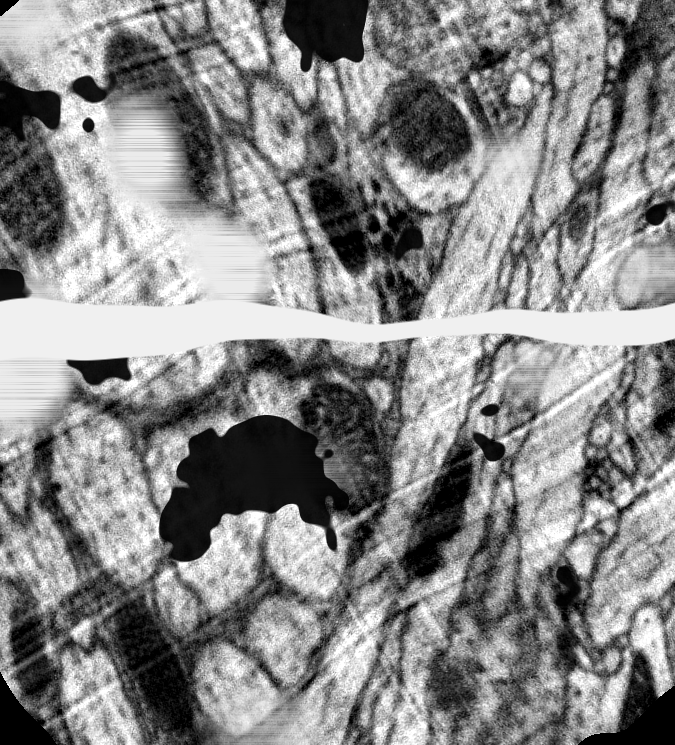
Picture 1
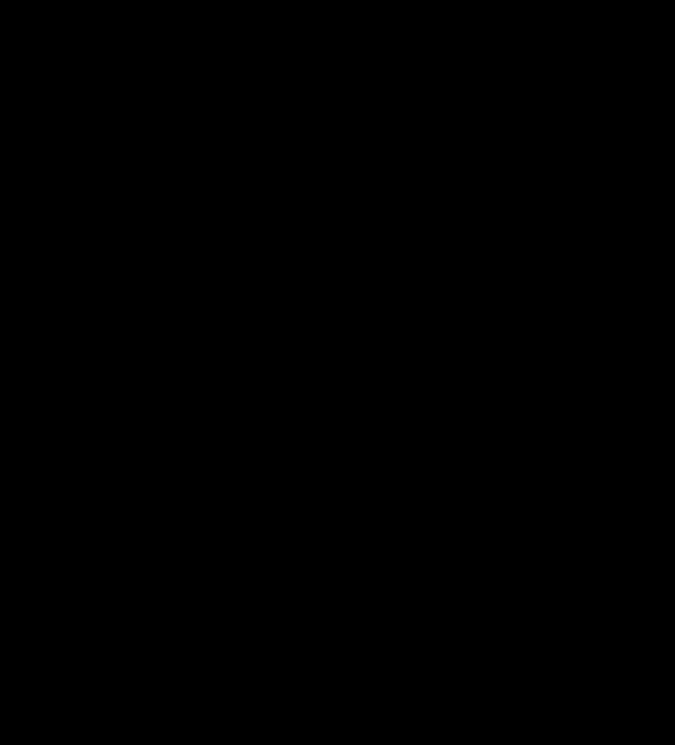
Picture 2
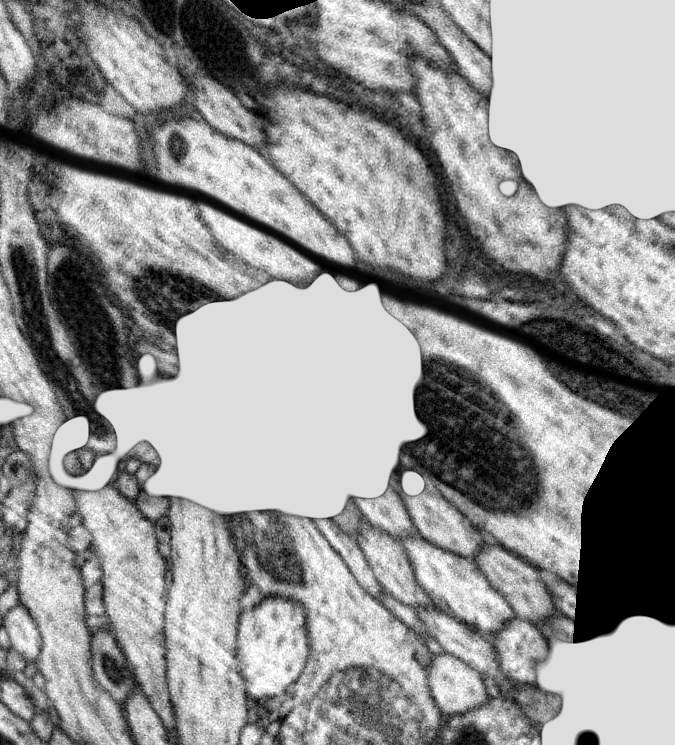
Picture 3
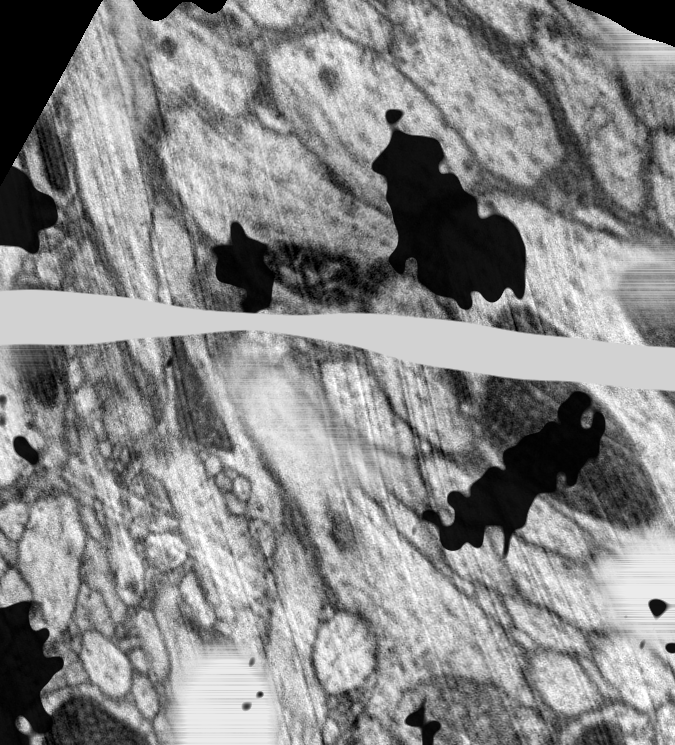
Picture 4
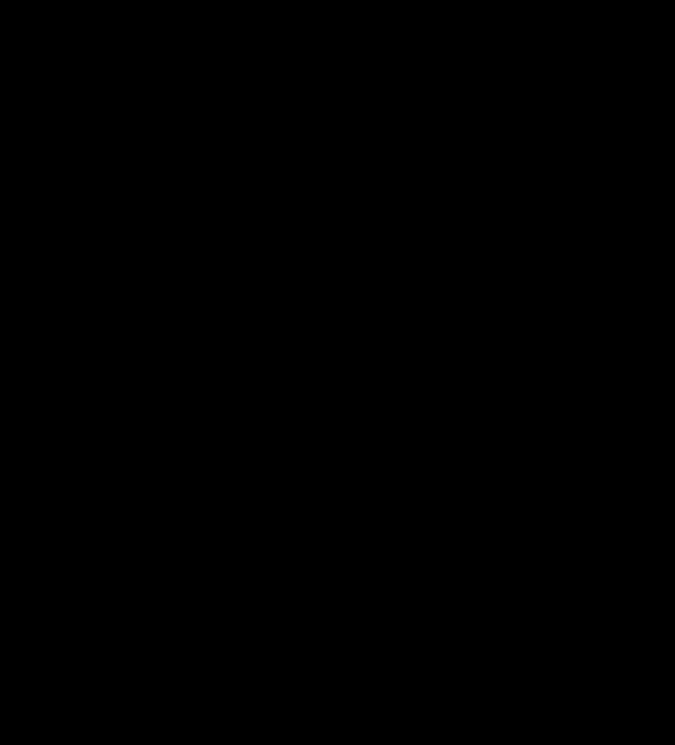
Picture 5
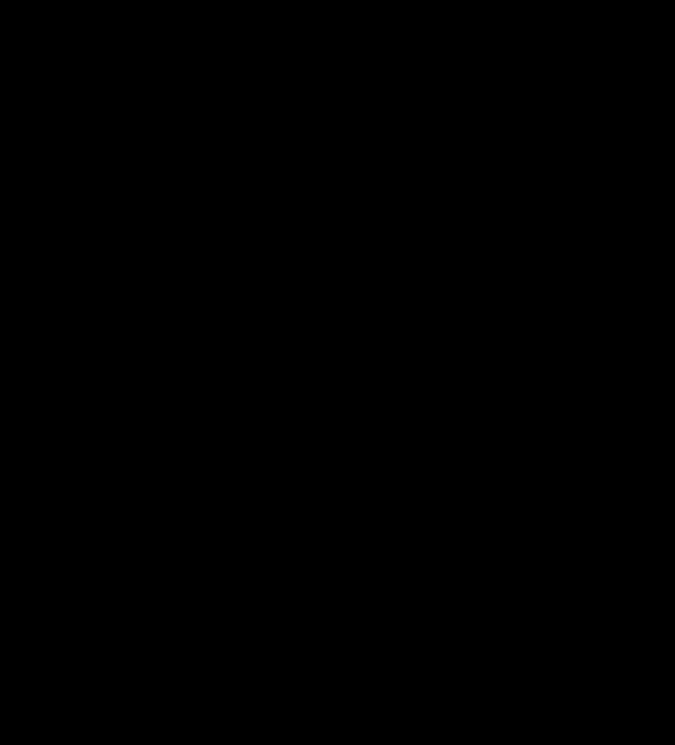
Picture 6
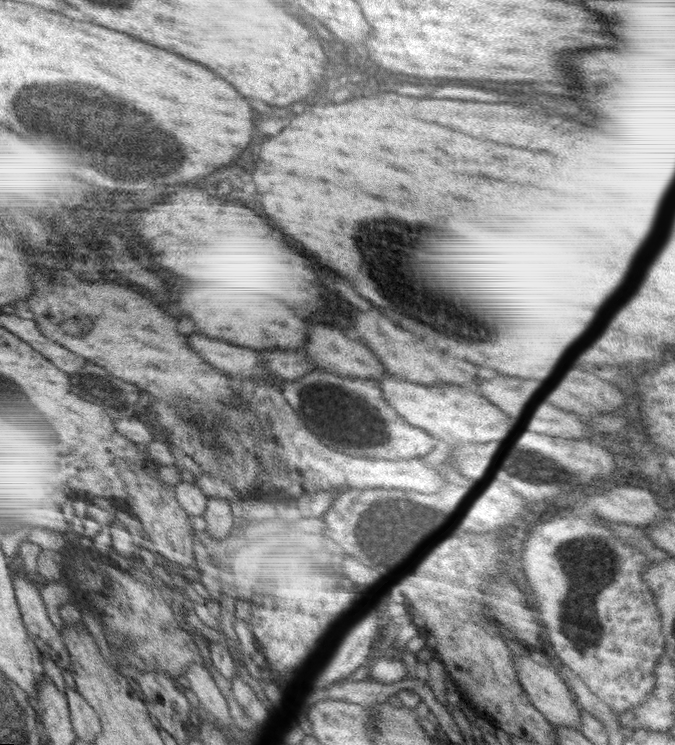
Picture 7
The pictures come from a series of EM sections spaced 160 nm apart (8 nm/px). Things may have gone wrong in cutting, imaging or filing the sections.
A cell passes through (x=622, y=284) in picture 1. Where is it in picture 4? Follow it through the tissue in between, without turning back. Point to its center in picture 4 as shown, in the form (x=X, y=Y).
(x=144, y=620)

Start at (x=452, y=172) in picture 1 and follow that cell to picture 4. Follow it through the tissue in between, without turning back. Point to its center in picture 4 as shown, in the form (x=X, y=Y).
(x=346, y=650)

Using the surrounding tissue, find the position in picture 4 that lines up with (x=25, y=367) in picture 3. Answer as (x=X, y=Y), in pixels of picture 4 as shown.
(x=162, y=376)

